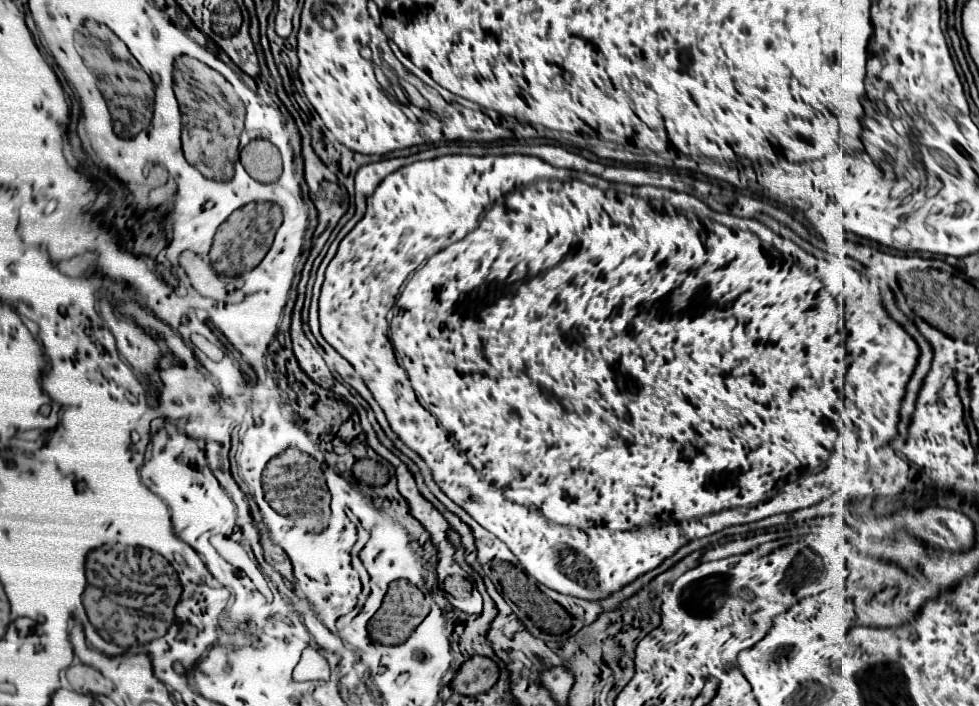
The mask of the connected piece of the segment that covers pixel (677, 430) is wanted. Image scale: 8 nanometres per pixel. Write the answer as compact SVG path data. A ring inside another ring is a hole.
M521 154L441 156L433 160L407 164L405 168L399 168L397 172L381 180L381 186L377 186L377 192L373 192L373 196L369 198L365 216L341 240L335 258L327 266L325 282L321 286L321 298L319 298L319 324L323 338L355 368L355 372L361 376L365 386L371 390L373 398L383 408L393 432L403 440L405 446L415 450L431 468L433 480L437 482L437 486L445 496L449 496L457 506L461 506L473 520L485 526L491 534L503 540L509 546L509 550L517 556L517 560L523 564L523 568L547 588L573 594L577 598L589 598L589 600L605 598L611 592L625 586L627 582L645 574L647 570L657 568L667 556L671 556L689 540L715 534L733 524L747 524L773 514L799 510L799 508L789 508L791 502L789 498L793 494L789 492L789 486L799 484L803 476L813 474L821 464L825 464L831 456L833 446L835 446L833 450L833 460L835 460L835 452L839 452L837 448L851 448L851 444L857 444L857 448L861 446L861 452L867 452L867 450L877 450L879 446L889 442L875 438L893 438L893 436L875 436L875 432L897 434L899 406L919 356L919 348L915 340L895 320L889 318L889 314L883 310L879 302L879 294L873 292L869 280L863 274L851 268L849 258L825 260L825 272L821 272L821 280L825 280L825 286L835 294L837 304L833 304L833 296L813 274L813 270L821 266L819 260L815 256L809 256L795 244L791 244L793 254L783 254L777 248L777 240L783 242L781 236L773 234L761 222L741 220L729 214L713 212L701 200L685 192L675 192L655 186L613 184L613 182L603 182L589 174L583 174L581 178L579 172L553 168L551 164L545 164L535 156L521 156ZM477 212L483 212L483 216L479 218L479 226L477 226ZM753 228L765 228L767 236L765 238L759 236L757 232L753 232ZM423 260L427 260L427 264L411 276L411 280L399 294L399 288L403 286L407 276ZM799 264L803 264L803 270L799 272L801 276L795 286L777 282L777 278L773 276L773 272L783 272L781 268L799 268ZM857 294L859 298L863 296L863 310L861 310L861 318L857 318L847 304L845 312L847 312L849 338L845 342L845 324L841 324L843 306L849 296L857 296ZM391 308L393 308L393 320L389 332L387 314ZM845 350L851 356L851 366L845 364ZM829 384L831 388L833 384L841 384L841 390L845 390L845 410L837 420L837 428L821 408L823 390L825 388L829 390ZM523 504L537 506L543 512L543 516L533 516L533 506L523 506ZM595 526L605 526L611 532L573 532Z

